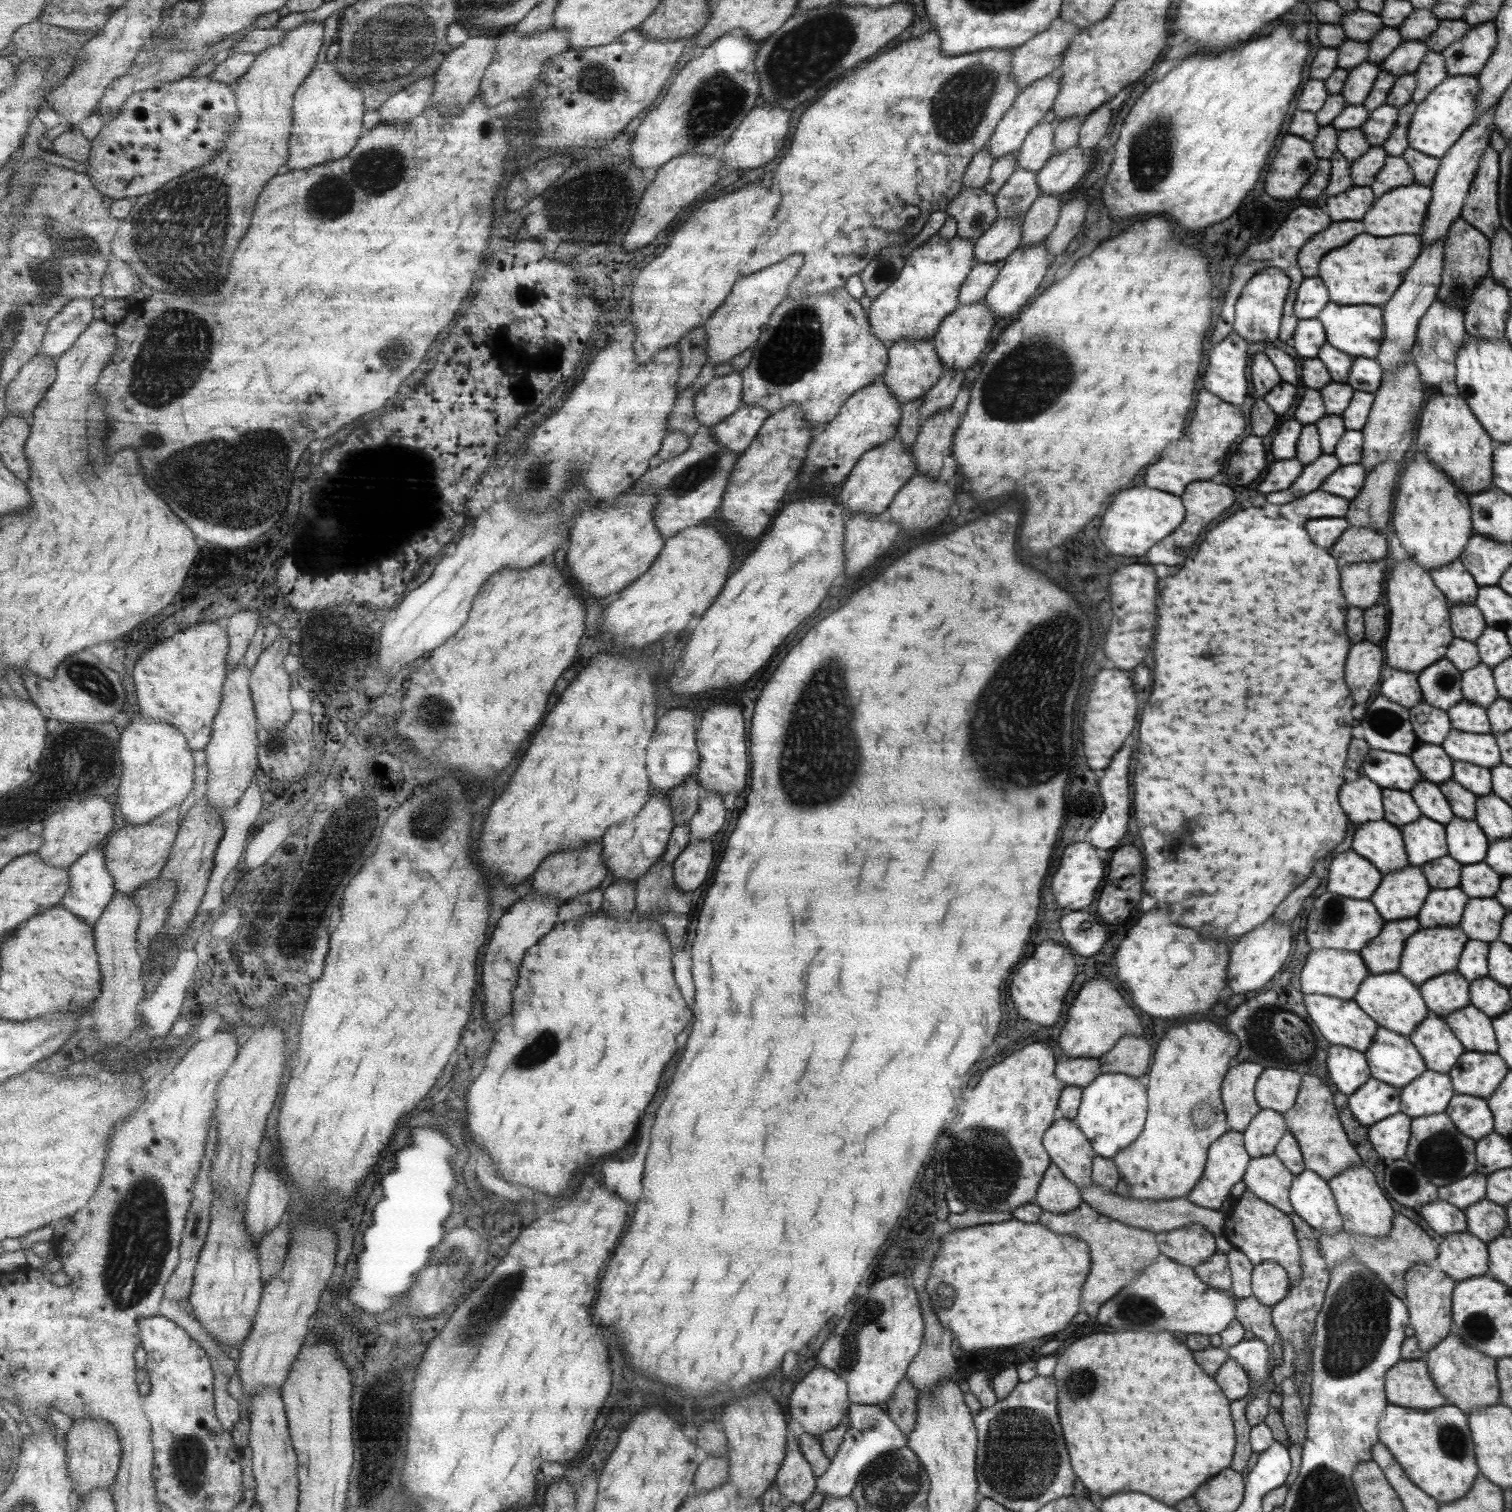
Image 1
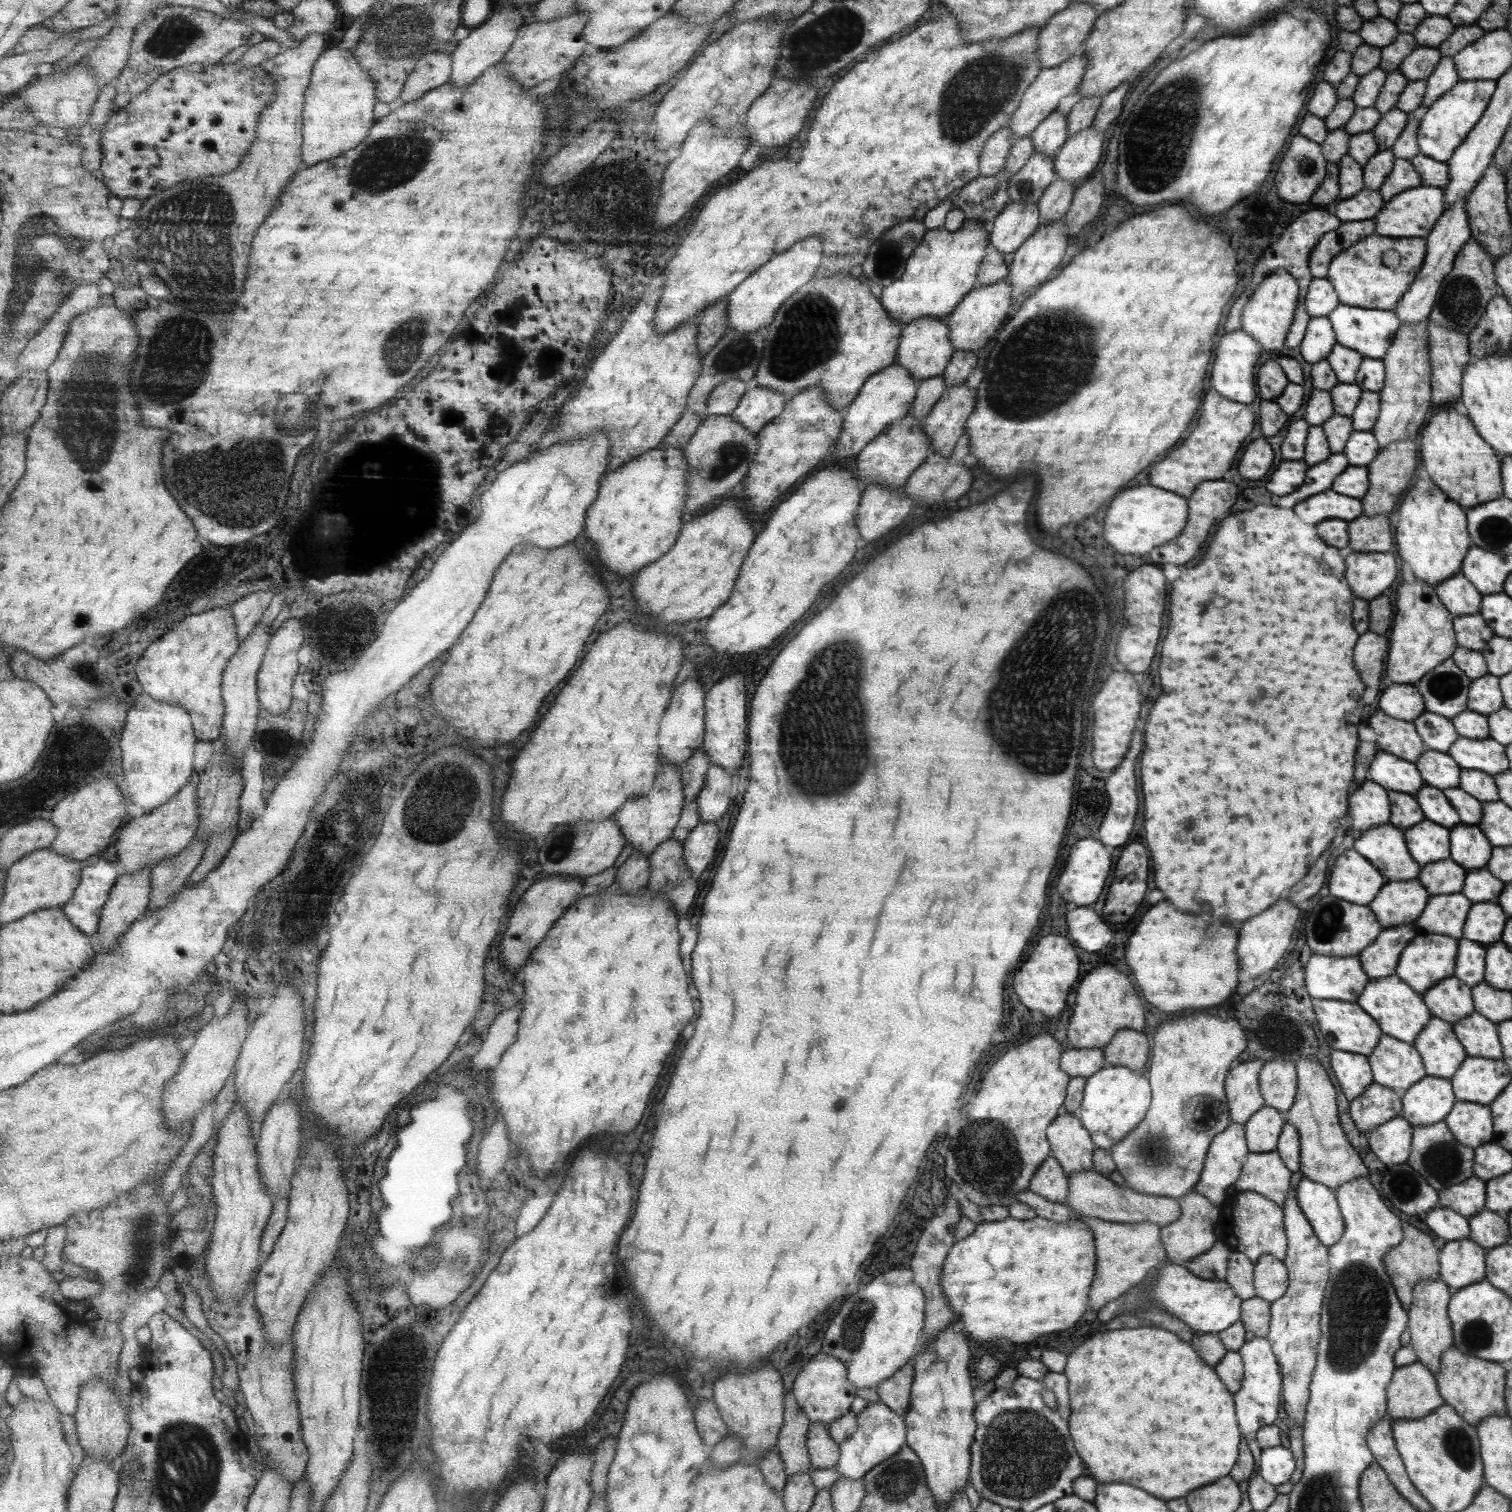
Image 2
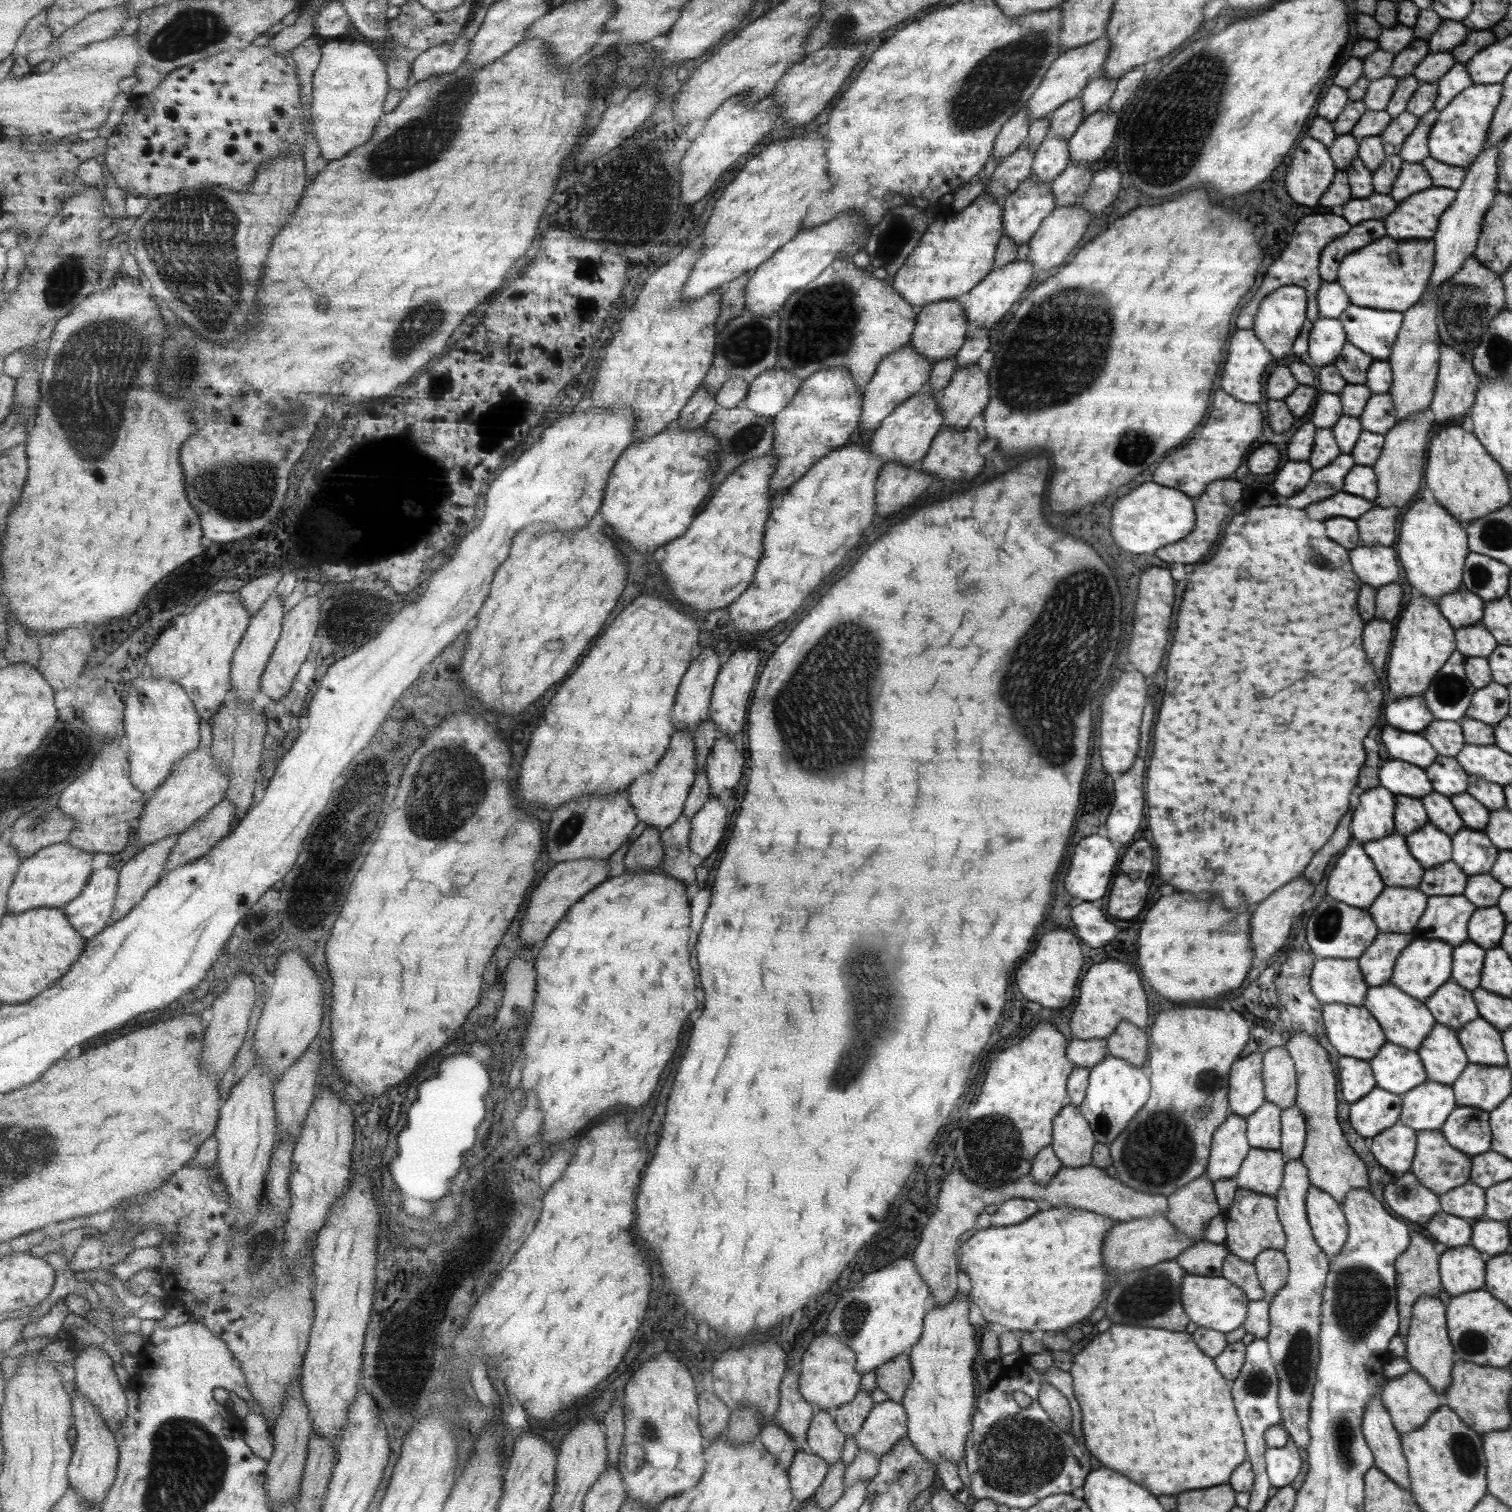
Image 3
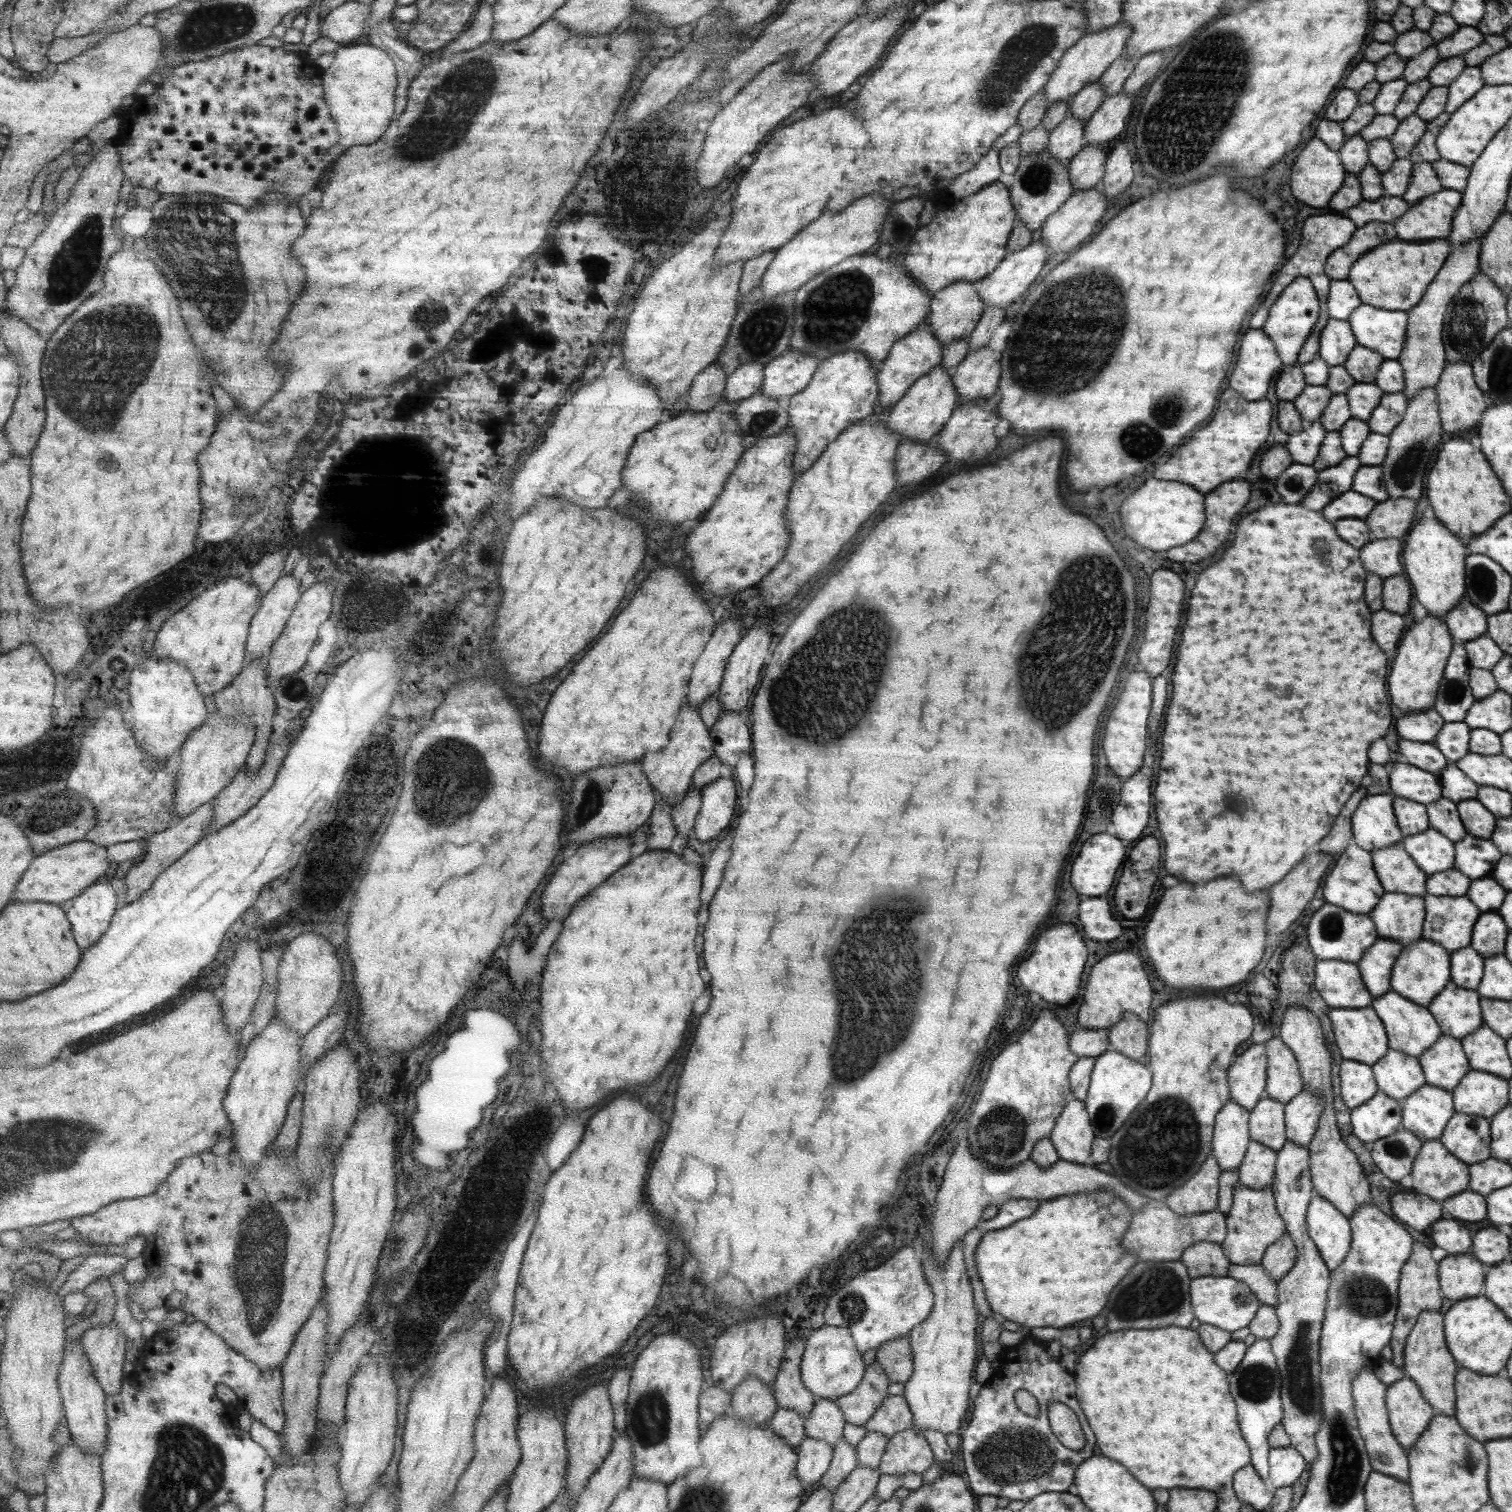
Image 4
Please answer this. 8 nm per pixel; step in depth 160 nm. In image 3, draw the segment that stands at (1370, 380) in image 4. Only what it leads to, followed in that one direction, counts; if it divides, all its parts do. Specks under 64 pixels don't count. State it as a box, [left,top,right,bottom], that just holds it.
[1333,342,1372,385]

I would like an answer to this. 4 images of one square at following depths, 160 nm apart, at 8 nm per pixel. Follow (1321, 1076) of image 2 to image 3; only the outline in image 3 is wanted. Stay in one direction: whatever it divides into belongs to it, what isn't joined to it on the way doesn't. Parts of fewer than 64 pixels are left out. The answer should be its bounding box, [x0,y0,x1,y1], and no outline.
[1284,1027,1369,1203]

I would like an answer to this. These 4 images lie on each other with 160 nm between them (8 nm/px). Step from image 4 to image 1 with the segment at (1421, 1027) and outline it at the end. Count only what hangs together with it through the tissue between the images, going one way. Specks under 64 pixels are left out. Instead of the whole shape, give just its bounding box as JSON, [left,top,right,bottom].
[1352,972,1428,1038]

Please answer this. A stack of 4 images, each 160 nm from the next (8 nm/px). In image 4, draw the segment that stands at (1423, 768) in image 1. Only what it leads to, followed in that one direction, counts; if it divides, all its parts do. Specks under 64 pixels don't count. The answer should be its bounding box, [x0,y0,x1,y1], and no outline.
[1437,763,1479,803]

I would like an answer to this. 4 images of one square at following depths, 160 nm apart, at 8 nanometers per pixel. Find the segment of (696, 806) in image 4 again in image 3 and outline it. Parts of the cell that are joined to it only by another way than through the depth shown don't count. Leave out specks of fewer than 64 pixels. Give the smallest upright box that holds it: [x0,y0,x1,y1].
[657,814,695,886]

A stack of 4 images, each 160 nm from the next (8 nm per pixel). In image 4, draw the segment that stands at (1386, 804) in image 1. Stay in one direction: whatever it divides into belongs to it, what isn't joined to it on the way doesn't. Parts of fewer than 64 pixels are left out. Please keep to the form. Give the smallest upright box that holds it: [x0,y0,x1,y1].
[1391,794,1431,836]

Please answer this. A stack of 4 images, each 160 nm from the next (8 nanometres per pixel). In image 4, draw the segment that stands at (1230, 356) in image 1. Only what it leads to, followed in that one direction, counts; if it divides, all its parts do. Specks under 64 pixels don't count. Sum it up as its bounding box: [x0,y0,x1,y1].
[1226,329,1281,402]

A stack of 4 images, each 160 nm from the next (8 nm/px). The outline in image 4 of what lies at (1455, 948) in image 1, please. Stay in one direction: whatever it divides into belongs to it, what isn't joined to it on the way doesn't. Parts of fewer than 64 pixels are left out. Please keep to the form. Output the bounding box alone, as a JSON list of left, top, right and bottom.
[1391,938,1451,1008]

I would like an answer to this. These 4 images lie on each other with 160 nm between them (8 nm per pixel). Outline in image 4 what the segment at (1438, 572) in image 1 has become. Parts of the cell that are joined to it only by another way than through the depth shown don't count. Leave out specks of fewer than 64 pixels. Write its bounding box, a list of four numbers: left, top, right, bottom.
[1442,598,1487,642]

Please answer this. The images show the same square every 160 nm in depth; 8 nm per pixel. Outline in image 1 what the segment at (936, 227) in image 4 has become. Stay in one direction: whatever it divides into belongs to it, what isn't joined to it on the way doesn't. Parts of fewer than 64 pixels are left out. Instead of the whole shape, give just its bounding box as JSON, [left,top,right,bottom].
[868,233,977,345]

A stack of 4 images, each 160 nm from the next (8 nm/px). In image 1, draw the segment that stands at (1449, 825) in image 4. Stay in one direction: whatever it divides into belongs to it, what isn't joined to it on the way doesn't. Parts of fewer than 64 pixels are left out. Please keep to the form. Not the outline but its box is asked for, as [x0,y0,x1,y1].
[1408,780,1455,825]

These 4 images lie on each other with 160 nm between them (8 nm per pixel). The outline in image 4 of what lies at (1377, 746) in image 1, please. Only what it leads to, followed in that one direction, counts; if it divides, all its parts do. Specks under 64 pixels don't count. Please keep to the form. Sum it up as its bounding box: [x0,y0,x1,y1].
[1399,740,1449,777]

